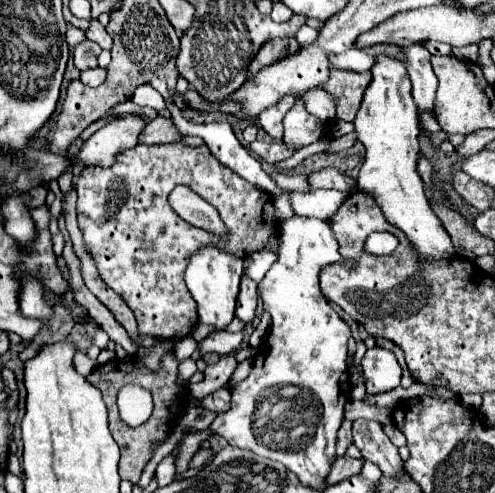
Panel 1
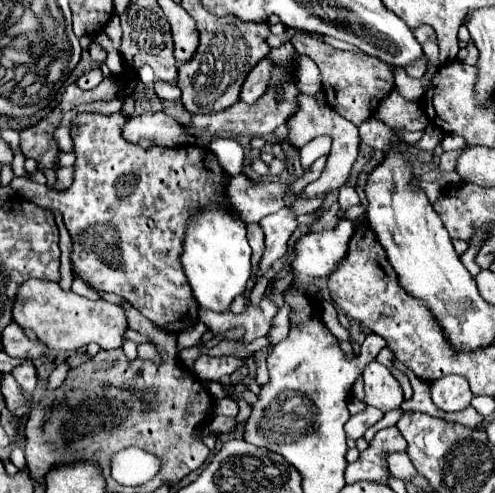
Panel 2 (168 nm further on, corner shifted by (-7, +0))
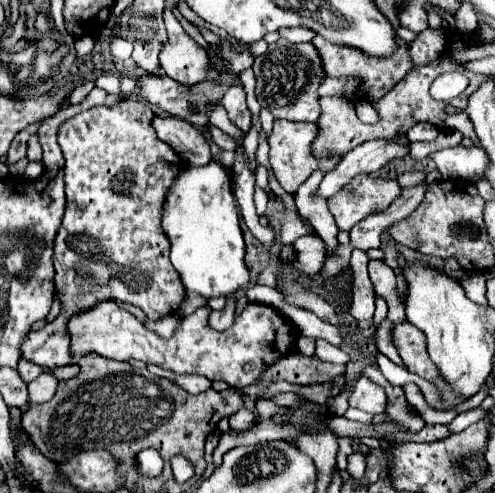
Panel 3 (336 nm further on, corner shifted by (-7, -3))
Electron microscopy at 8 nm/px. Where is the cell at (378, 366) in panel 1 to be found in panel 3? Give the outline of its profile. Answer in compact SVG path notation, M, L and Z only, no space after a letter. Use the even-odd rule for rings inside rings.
M362 376L356 382L356 388L350 396L350 406L366 410L366 412L376 416L376 414L382 414L384 408L388 406L388 396L386 396L384 388L380 388L376 382Z

